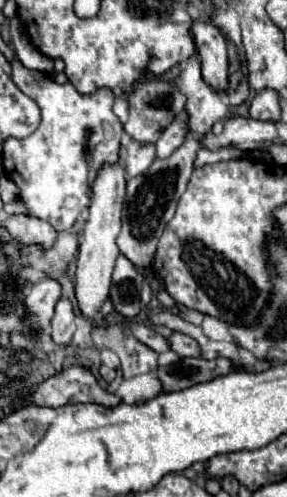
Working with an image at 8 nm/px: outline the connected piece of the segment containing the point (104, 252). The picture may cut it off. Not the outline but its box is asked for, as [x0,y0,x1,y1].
[75,163,125,319]

